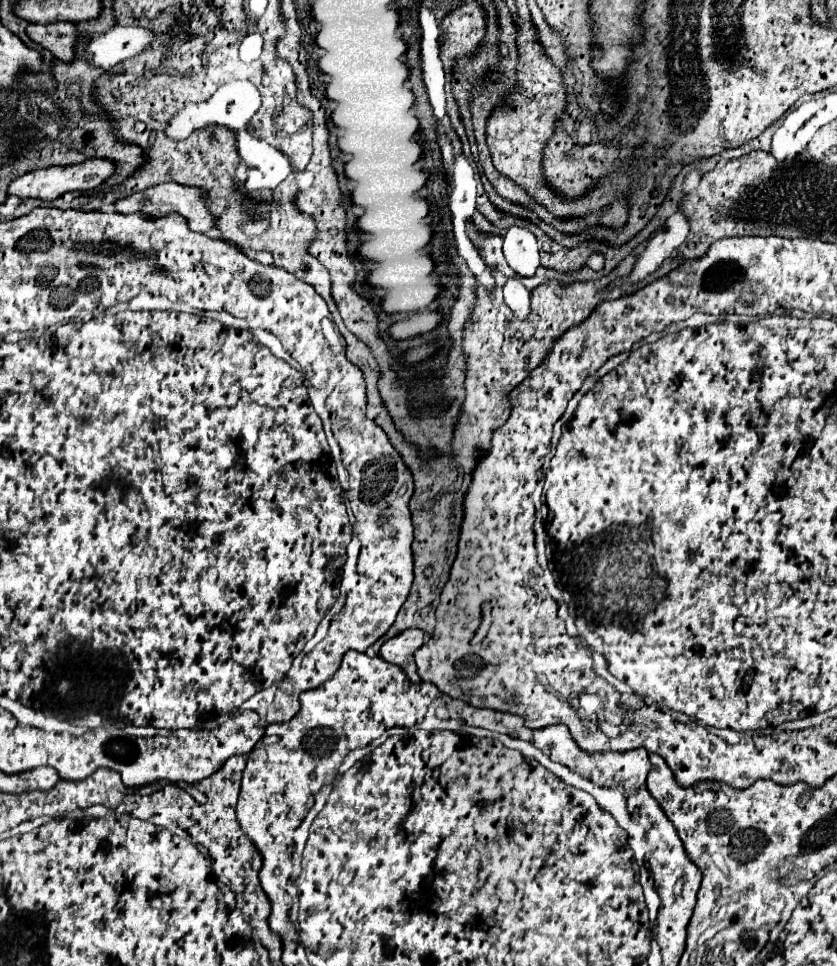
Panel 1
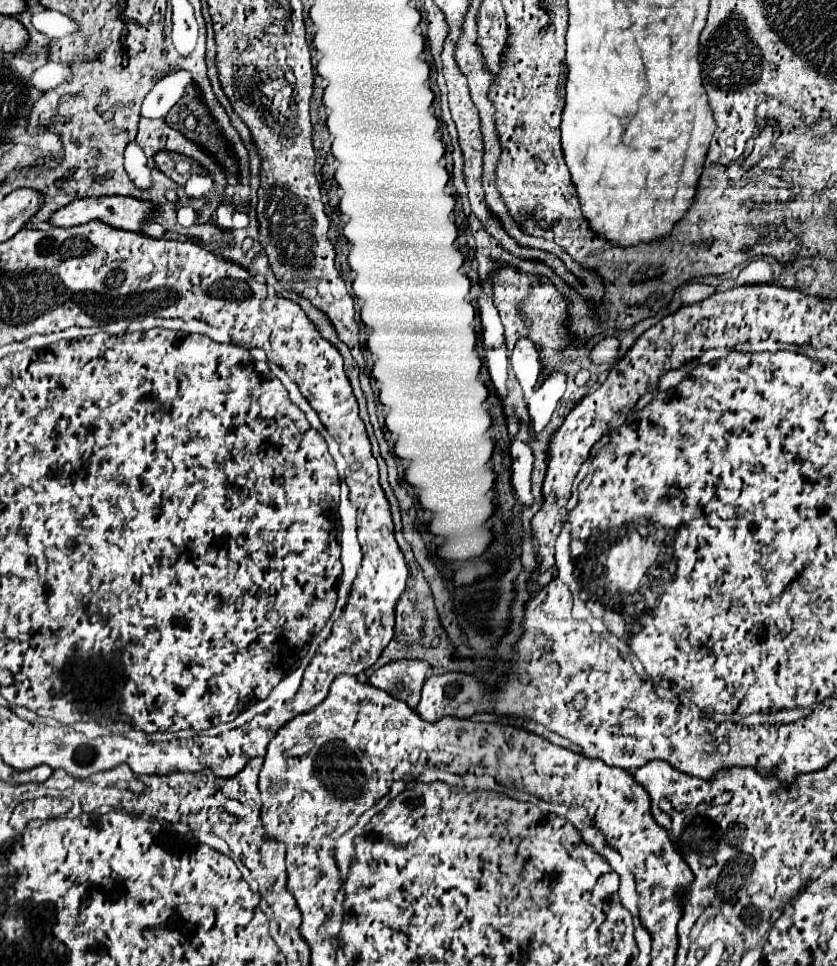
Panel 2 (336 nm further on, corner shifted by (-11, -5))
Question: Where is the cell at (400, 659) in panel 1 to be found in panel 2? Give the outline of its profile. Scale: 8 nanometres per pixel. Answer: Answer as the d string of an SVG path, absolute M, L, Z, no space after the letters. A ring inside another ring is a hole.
M393 661L377 669L369 677L369 685L415 709L421 697L421 687L429 677L429 669L431 667L425 661Z

